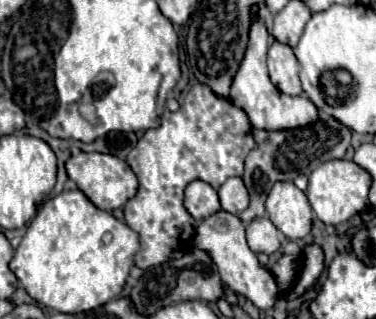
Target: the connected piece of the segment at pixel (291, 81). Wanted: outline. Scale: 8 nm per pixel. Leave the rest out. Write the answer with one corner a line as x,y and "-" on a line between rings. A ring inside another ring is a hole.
273,42
269,48
267,66
269,66
271,82
283,94
289,94
289,96
303,94
303,88
299,82
299,64
297,64
297,58
295,58
291,46
281,44
281,42

